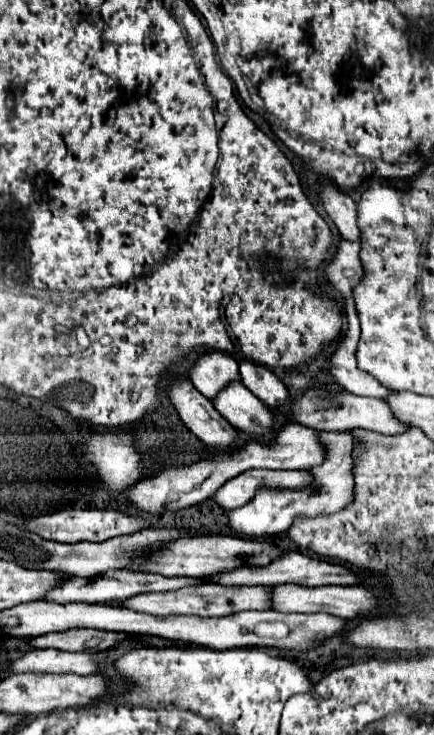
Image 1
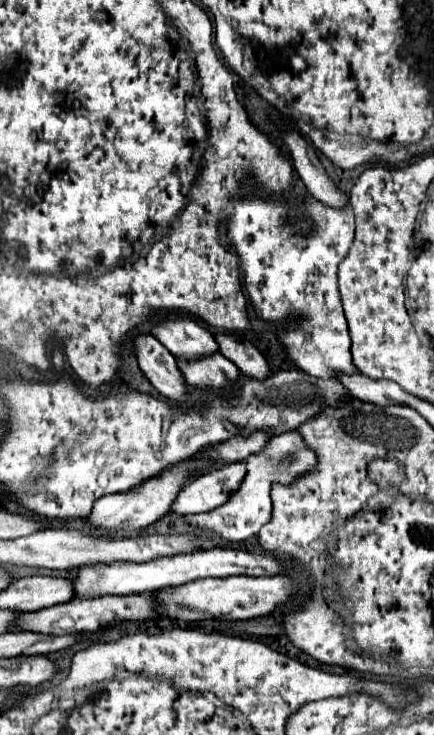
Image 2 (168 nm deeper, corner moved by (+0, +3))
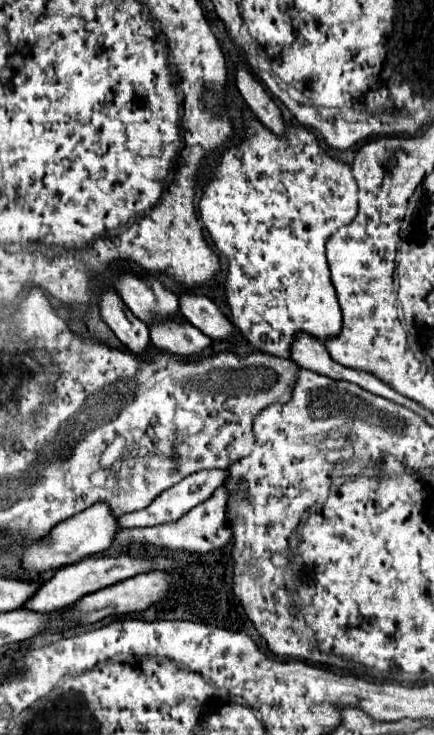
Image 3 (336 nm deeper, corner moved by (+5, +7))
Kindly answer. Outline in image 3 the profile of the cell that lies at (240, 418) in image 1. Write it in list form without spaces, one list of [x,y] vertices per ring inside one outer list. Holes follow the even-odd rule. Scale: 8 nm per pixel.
[[[161,322],[149,326],[151,342],[159,352],[169,352],[175,356],[197,356],[203,350],[211,348],[211,338],[207,338],[201,330],[187,324],[177,322]]]

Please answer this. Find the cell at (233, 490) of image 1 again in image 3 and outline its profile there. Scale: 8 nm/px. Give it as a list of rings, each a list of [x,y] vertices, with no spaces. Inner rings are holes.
[[[203,470],[203,472],[195,472],[191,476],[187,476],[185,480],[181,480],[179,484],[175,484],[173,488],[165,490],[157,500],[153,500],[153,504],[149,504],[149,508],[143,508],[141,512],[129,512],[125,516],[119,518],[119,524],[123,528],[143,528],[143,526],[157,526],[163,522],[171,522],[181,518],[183,514],[187,514],[193,506],[209,500],[213,496],[213,492],[225,484],[225,480],[229,478],[229,470]]]

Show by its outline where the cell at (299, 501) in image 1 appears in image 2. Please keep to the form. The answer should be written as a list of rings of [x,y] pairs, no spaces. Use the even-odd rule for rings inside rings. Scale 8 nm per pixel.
[[[284,432],[280,436],[272,436],[266,446],[260,452],[254,452],[246,458],[246,476],[238,488],[238,492],[234,492],[226,504],[204,512],[204,514],[190,514],[184,516],[184,522],[192,528],[198,528],[202,532],[208,532],[216,538],[220,538],[222,542],[242,542],[248,540],[250,536],[256,536],[258,530],[266,524],[266,520],[270,520],[270,484],[272,480],[278,482],[288,482],[294,480],[294,476],[300,476],[302,472],[312,470],[316,464],[316,458],[312,456],[312,452],[308,452],[308,448],[302,444],[302,436],[298,436],[298,432]]]

